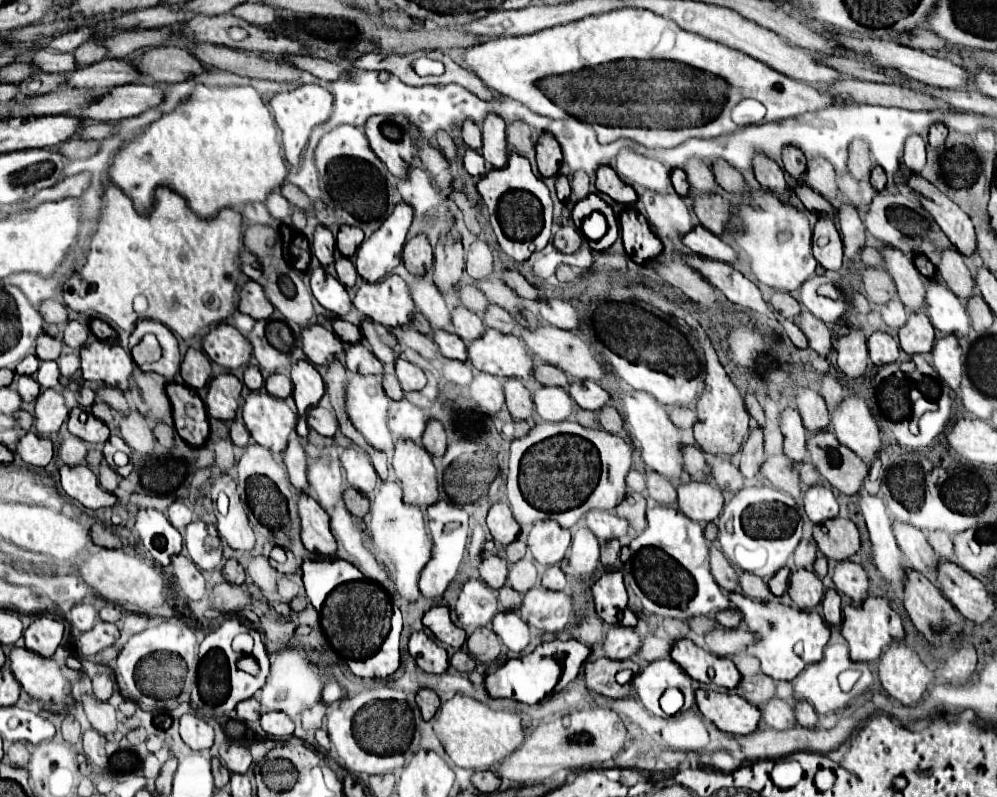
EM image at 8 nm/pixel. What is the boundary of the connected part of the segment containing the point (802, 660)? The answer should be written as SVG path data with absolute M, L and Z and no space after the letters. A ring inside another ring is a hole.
M750 601L750 609L744 613L744 623L750 631L756 631L760 635L760 641L748 651L760 659L762 673L776 681L792 681L806 665L820 661L822 649L831 635L831 628L818 613L774 603Z

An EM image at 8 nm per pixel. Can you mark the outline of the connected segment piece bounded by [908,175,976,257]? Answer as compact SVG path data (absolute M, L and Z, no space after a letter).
M910 175L908 185L922 195L922 205L930 211L934 221L952 241L952 245L962 255L970 257L976 249L976 235L970 217L956 203L952 203L942 191L938 191L932 183L924 181L922 177Z

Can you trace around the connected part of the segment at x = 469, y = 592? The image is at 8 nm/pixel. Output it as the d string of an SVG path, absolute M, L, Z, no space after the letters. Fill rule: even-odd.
M468 579L456 601L458 625L470 635L478 627L488 627L498 613L498 601L494 589L482 579Z

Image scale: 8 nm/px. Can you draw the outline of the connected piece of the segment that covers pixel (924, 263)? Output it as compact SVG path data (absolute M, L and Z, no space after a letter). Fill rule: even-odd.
M916 255L916 259L914 259L914 265L918 267L918 271L924 275L924 277L936 277L936 267L924 257L924 255Z

